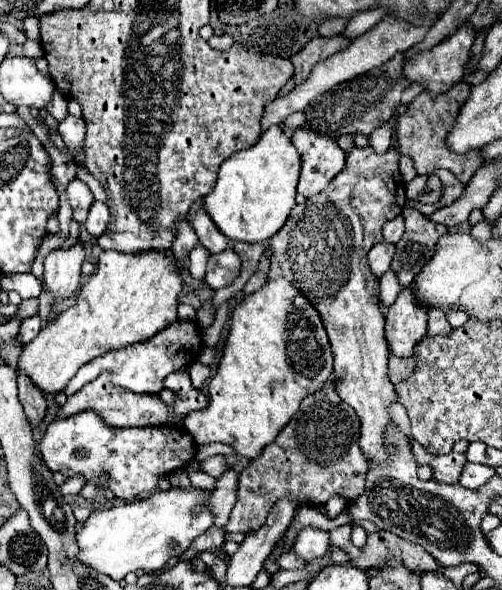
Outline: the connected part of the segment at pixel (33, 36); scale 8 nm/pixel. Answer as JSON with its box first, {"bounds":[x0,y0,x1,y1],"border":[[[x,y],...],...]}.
{"bounds":[23,18,39,40],"border":[[[25,18],[23,28],[25,28],[25,36],[29,40],[39,40],[39,20],[37,18]]]}

